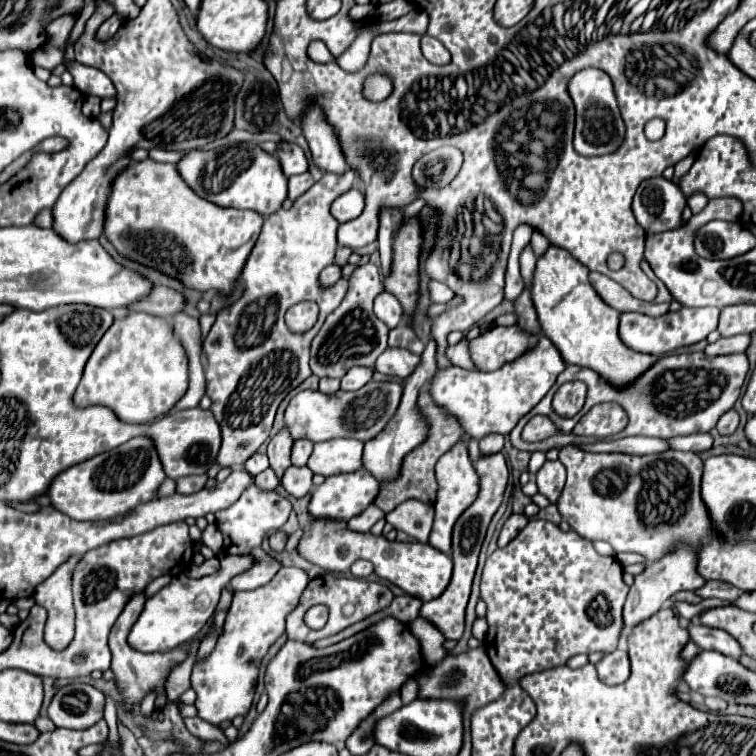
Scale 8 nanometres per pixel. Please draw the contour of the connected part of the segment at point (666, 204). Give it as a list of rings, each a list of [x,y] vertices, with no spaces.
[[[652,177],[652,179],[644,179],[640,183],[640,187],[636,189],[634,195],[634,215],[636,221],[644,227],[646,233],[660,233],[660,231],[668,231],[668,229],[676,229],[682,225],[682,207],[684,207],[684,195],[680,193],[678,185],[674,181],[660,177]]]

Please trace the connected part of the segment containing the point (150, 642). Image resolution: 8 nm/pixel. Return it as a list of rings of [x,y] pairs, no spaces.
[[[222,553],[222,567],[218,573],[208,575],[208,577],[200,577],[200,579],[190,579],[186,575],[174,577],[170,581],[170,585],[166,585],[164,589],[160,589],[154,597],[150,597],[146,601],[138,621],[134,623],[134,627],[128,635],[128,643],[136,651],[154,653],[154,651],[174,649],[174,647],[194,639],[200,633],[200,629],[206,625],[206,621],[212,617],[212,613],[216,611],[224,585],[228,585],[236,573],[242,573],[250,565],[252,565],[250,555],[232,557],[232,555]]]

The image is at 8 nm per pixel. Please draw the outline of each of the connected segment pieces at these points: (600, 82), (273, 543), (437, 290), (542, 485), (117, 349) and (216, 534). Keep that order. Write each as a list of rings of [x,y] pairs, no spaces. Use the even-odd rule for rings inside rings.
[[[592,67],[582,69],[570,79],[568,91],[570,91],[574,105],[576,105],[574,149],[586,157],[614,153],[624,141],[626,127],[624,127],[624,121],[622,121],[618,105],[616,105],[616,97],[612,91],[610,77],[600,69],[592,69]]]
[[[276,531],[276,533],[272,533],[272,535],[268,537],[268,541],[270,541],[270,547],[272,547],[274,553],[282,553],[284,547],[286,547],[286,541],[288,541],[288,533]]]
[[[430,281],[430,297],[434,303],[448,303],[454,295],[452,289],[448,289],[448,285],[440,281]]]
[[[546,461],[540,473],[536,473],[538,491],[546,495],[552,503],[556,503],[556,497],[560,495],[564,483],[566,483],[566,469],[560,461]]]
[[[132,311],[124,319],[116,319],[112,327],[104,333],[96,349],[92,351],[82,381],[72,397],[76,407],[92,407],[92,405],[104,405],[110,407],[116,417],[124,423],[148,423],[166,411],[170,411],[176,401],[186,393],[188,389],[188,359],[184,353],[184,347],[176,339],[170,323],[166,323],[160,317],[148,315],[148,313],[136,313]]]
[[[206,525],[206,529],[202,531],[202,543],[206,547],[210,547],[214,553],[218,553],[222,549],[222,533],[218,531],[216,525]]]

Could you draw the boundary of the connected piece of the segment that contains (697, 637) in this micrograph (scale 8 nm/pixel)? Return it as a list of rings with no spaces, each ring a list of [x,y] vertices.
[[[696,619],[688,623],[688,633],[690,633],[692,641],[696,645],[700,645],[700,649],[714,649],[714,651],[730,655],[734,659],[738,659],[742,653],[742,647],[738,645],[738,641],[732,635],[728,635],[720,629],[700,625]]]

